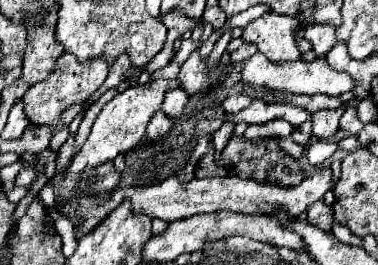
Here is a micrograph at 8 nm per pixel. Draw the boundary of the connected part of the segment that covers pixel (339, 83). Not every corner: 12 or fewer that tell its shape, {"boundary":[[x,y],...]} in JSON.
{"boundary":[[261,52],[241,80],[291,94],[341,96],[347,72],[313,62],[271,64]]}

